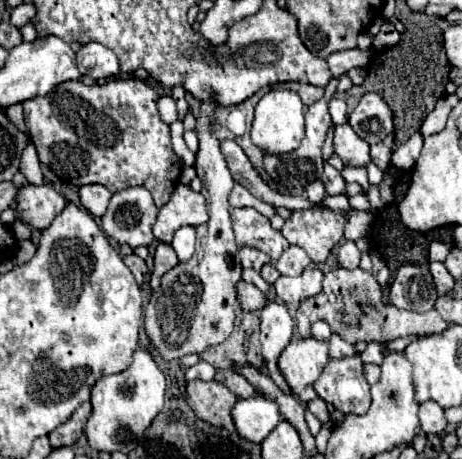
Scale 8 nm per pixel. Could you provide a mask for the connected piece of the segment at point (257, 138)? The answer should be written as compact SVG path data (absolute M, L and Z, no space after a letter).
M271 90L255 106L251 142L255 146L259 146L267 154L293 152L301 144L301 140L305 136L303 116L305 116L305 104L301 102L301 98L295 92L291 92L291 90Z

